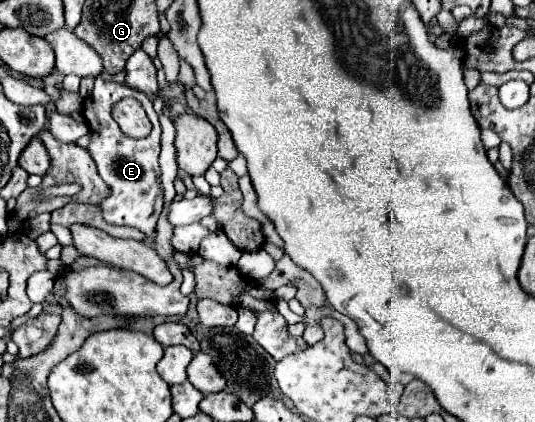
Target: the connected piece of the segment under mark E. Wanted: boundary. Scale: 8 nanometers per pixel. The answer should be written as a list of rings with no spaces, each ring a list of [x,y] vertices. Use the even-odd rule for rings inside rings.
[[[97,76],[93,92],[83,102],[83,116],[89,126],[89,136],[91,136],[87,150],[97,164],[99,176],[103,178],[103,182],[111,190],[111,194],[101,202],[103,218],[109,224],[133,226],[133,228],[145,232],[147,236],[151,236],[155,232],[157,218],[163,210],[163,186],[161,186],[161,170],[159,170],[161,126],[157,120],[157,112],[153,110],[151,98],[139,90],[129,88],[127,84],[117,84],[117,82],[103,80],[101,76]],[[127,96],[133,96],[141,102],[141,106],[147,112],[147,118],[153,124],[153,130],[147,138],[135,140],[135,138],[125,136],[111,116],[113,104],[121,98],[127,98]]]

